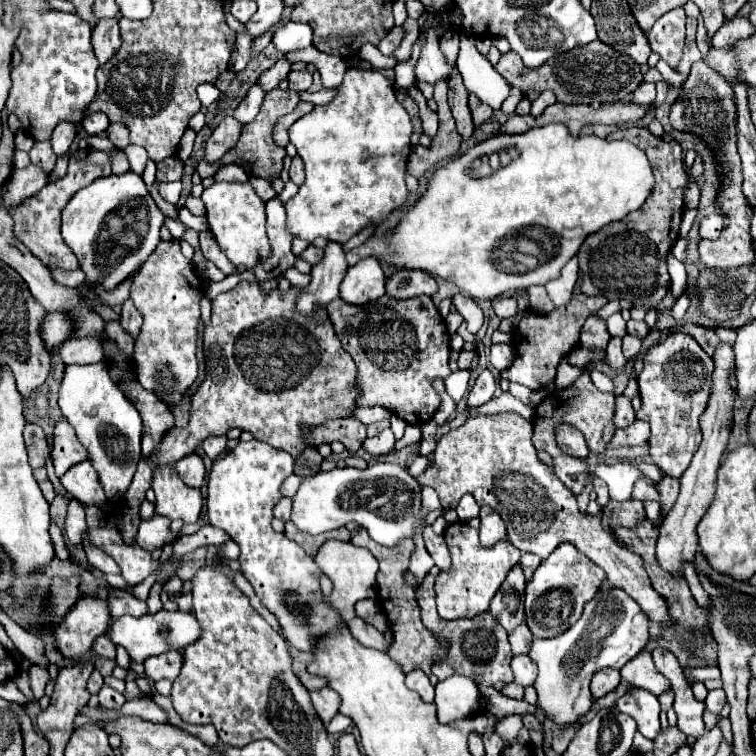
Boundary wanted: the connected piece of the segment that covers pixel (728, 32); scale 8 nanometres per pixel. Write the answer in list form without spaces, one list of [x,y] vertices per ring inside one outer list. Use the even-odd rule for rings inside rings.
[[[737,15],[719,27],[719,31],[713,35],[713,47],[727,47],[729,43],[735,43],[737,39],[745,39],[747,35],[753,35],[753,33],[755,33],[755,27],[751,25],[749,17]]]

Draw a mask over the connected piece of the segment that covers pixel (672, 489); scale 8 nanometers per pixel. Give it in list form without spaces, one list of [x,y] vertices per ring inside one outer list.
[[[663,477],[657,483],[657,491],[661,495],[661,513],[665,515],[677,501],[679,495],[680,484],[678,479],[671,479],[671,477]]]

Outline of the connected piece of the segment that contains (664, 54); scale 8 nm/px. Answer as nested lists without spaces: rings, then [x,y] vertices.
[[[671,9],[659,17],[653,29],[647,33],[653,53],[667,61],[673,69],[679,65],[685,49],[685,19],[687,17],[683,9]]]

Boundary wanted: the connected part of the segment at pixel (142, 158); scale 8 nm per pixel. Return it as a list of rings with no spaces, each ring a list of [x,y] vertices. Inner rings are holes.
[[[137,145],[125,147],[123,151],[125,151],[127,159],[131,161],[131,171],[135,171],[135,173],[141,175],[145,171],[145,167],[147,167],[147,161],[149,161],[147,151],[143,151],[143,147],[137,147]]]

